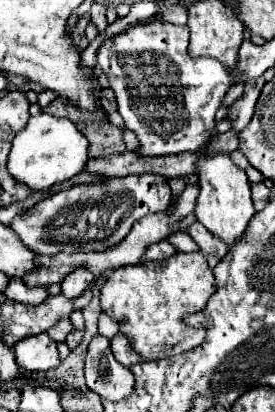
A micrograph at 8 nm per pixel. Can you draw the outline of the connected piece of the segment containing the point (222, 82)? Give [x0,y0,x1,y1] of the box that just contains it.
[97,22,231,156]

